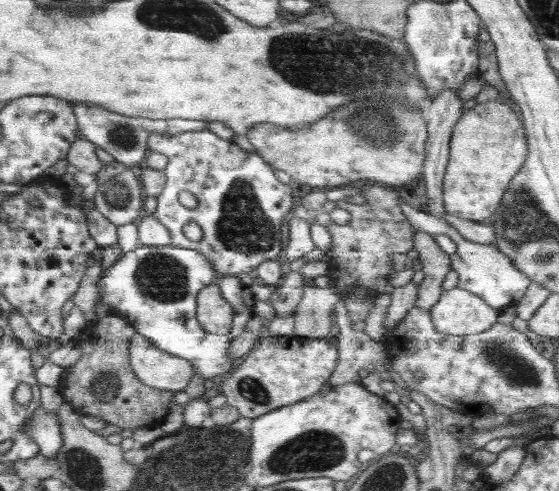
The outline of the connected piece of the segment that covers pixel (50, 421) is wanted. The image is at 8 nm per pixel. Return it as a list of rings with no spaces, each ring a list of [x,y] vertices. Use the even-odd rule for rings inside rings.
[[[39,406],[32,418],[23,426],[25,431],[36,441],[39,446],[39,453],[44,456],[54,457],[62,446],[62,433],[55,413],[46,413]]]

